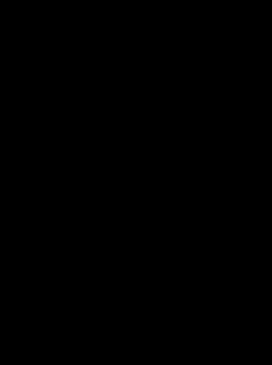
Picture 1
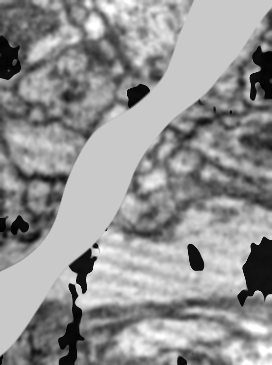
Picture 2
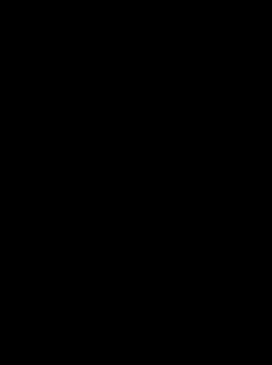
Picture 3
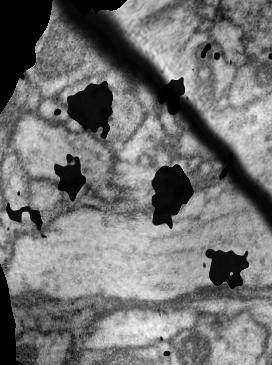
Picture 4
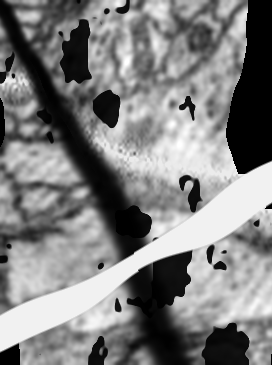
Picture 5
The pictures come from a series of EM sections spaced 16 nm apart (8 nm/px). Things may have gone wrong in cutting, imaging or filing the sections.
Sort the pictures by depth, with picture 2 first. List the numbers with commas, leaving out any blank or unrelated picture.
2, 5, 4

